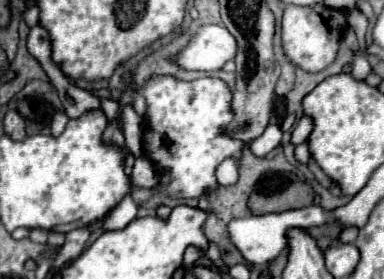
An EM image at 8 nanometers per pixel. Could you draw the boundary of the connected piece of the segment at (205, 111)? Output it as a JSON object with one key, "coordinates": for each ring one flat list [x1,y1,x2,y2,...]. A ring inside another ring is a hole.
{"coordinates":[[162,76,148,80,140,92,148,104,144,150,156,170,168,170,172,174,164,190,178,198,200,198,206,190,214,190,218,186,214,176,216,166,228,156,238,160,244,146,244,142,232,140,220,130,232,118,228,110,232,98,228,86,218,78,182,82,172,76]]}

